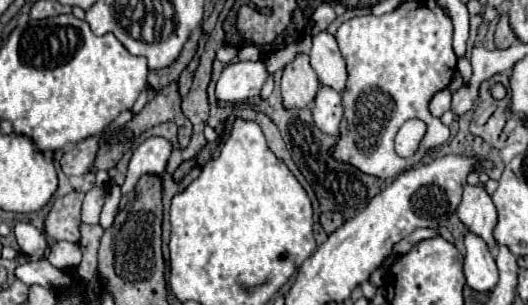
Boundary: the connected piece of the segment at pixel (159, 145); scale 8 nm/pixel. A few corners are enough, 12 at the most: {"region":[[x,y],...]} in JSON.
{"region":[[164,137],[146,139],[132,155],[122,193],[144,173],[162,175],[172,153]]}

